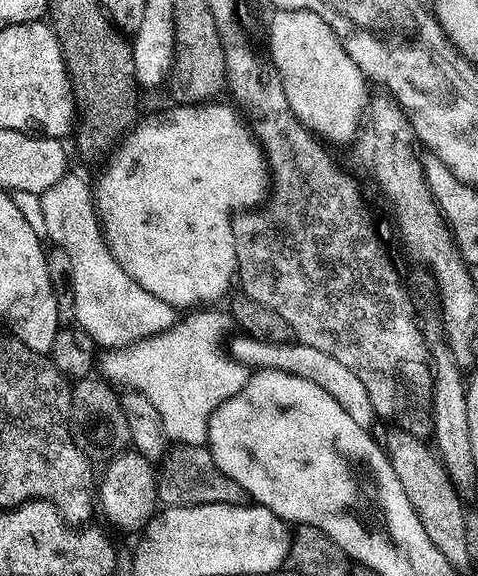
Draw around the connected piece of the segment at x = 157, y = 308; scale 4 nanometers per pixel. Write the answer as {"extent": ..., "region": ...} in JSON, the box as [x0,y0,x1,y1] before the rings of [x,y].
{"extent":[40,169,176,349],"region":[[[68,169],[50,189],[42,192],[40,196],[42,202],[42,227],[46,230],[45,238],[53,246],[64,249],[68,257],[72,257],[72,281],[74,282],[74,317],[77,326],[88,332],[93,337],[95,344],[102,349],[113,349],[116,347],[126,347],[133,343],[135,339],[144,339],[148,335],[157,335],[160,331],[166,331],[173,327],[176,322],[176,308],[168,305],[168,301],[160,301],[160,297],[155,297],[153,293],[148,293],[112,257],[110,247],[106,244],[106,239],[102,236],[102,225],[98,221],[98,213],[94,210],[92,198],[91,180],[86,180],[80,172]]]}

